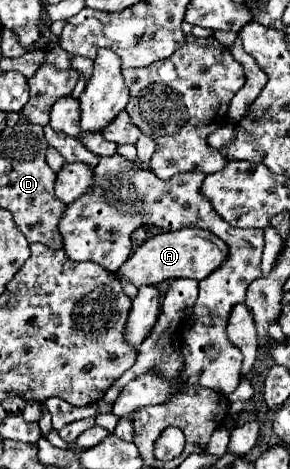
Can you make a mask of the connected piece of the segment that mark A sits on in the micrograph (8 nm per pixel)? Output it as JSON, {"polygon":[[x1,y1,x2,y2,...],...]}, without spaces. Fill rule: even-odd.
{"polygon":[[180,229,146,239,116,271,116,277,136,287,158,285,166,279,180,279,180,277,190,277,200,281,208,277,212,271,216,271,226,261,226,257,228,257,228,245,222,239,218,239,214,233,206,229]]}

